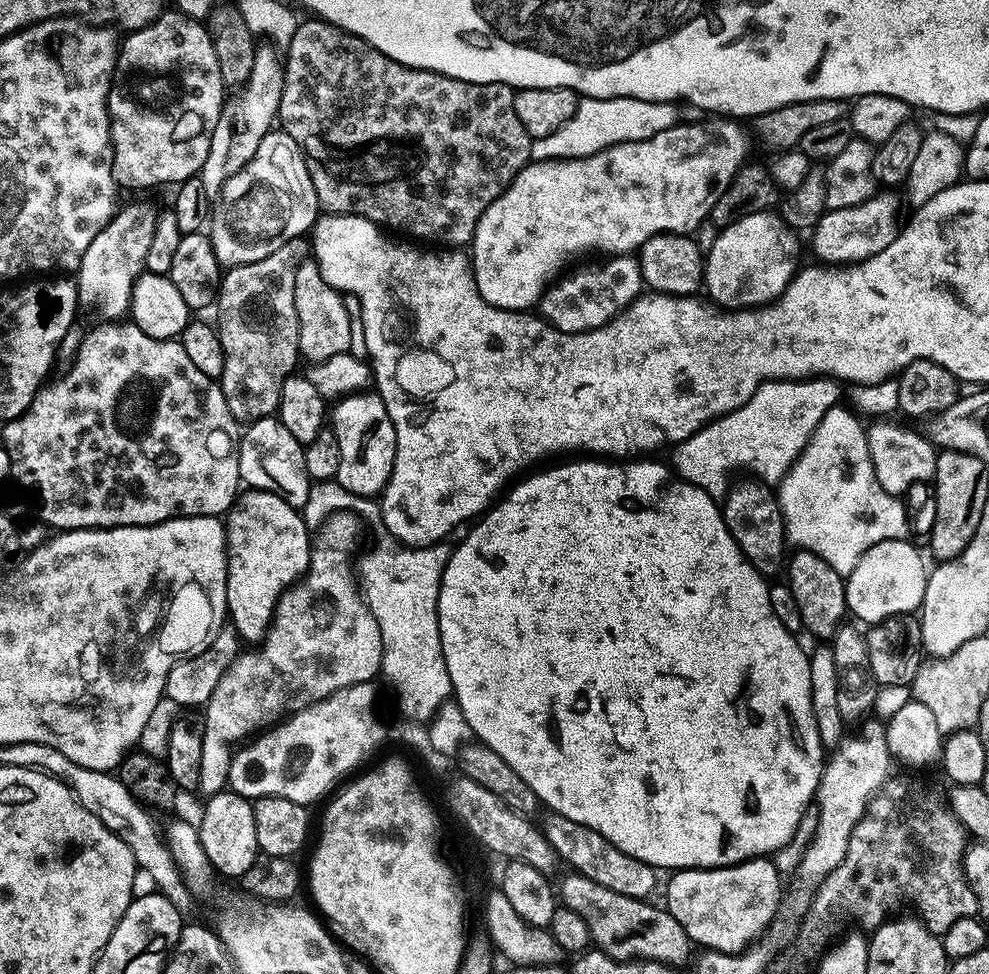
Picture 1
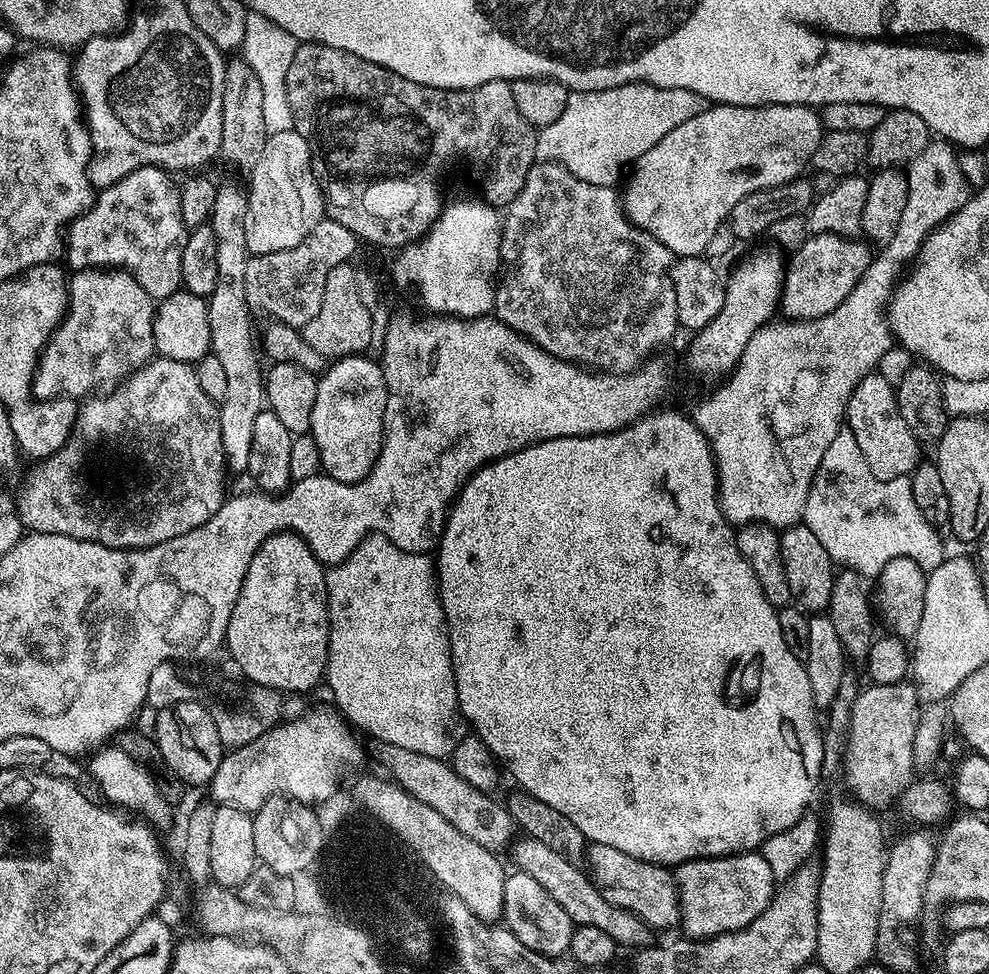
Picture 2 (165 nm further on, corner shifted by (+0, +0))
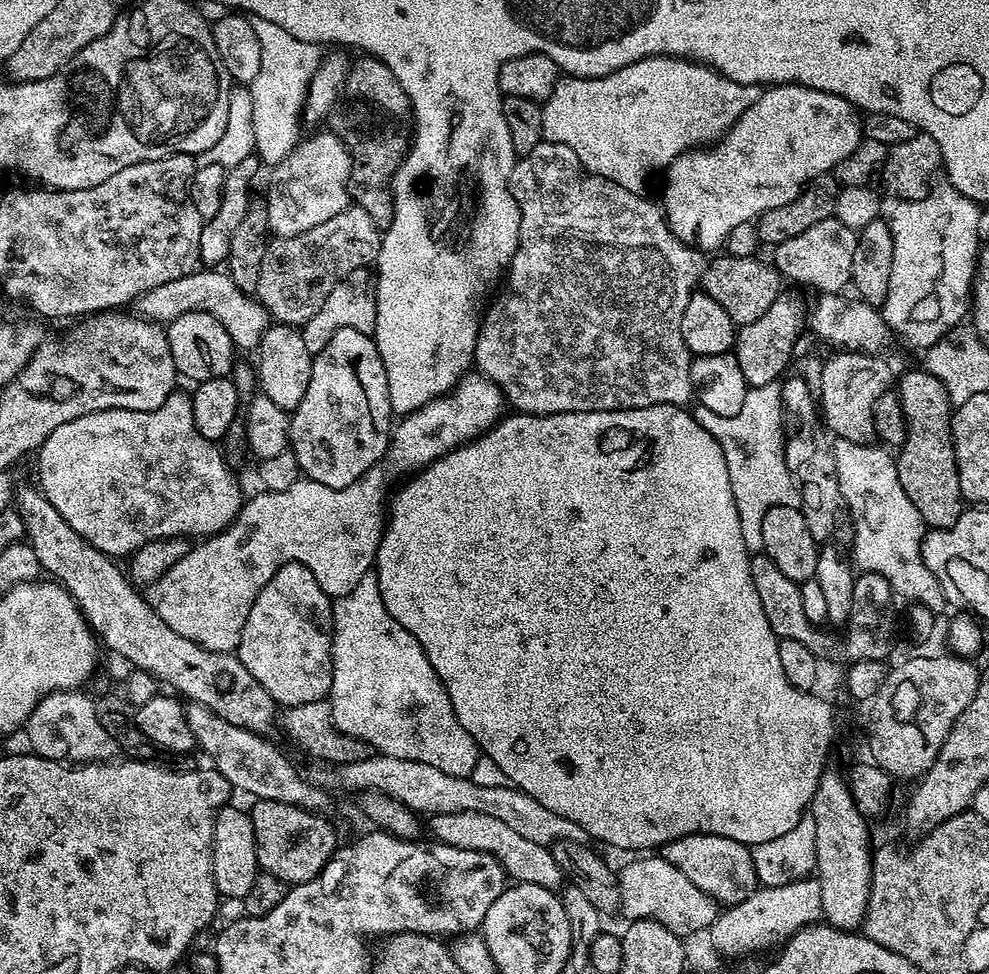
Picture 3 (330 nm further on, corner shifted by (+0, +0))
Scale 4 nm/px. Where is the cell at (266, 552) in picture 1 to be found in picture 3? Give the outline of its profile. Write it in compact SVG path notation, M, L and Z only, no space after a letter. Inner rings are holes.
M287 564L279 568L274 574L274 578L270 578L270 582L266 582L266 586L262 586L258 598L254 598L254 606L250 606L250 614L246 614L246 626L242 626L240 640L236 643L235 655L239 656L242 666L246 666L246 670L250 670L250 674L254 674L254 678L258 678L258 682L262 682L262 690L266 690L266 694L270 694L270 698L276 701L277 705L293 708L302 706L306 702L318 702L331 693L332 605L333 601L324 593L322 586L318 586L318 578L314 578L314 574L301 564Z

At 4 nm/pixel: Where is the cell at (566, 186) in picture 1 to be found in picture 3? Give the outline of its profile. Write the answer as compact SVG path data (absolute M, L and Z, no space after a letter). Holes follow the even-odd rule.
M778 84L765 87L761 91L758 102L754 102L754 106L750 106L750 110L746 110L746 114L742 114L742 118L738 118L738 122L734 122L734 126L730 126L728 133L721 136L715 144L684 152L678 158L674 158L672 164L668 165L662 176L664 179L662 211L665 220L668 221L668 228L683 244L688 245L693 250L699 250L703 253L702 251L708 252L711 248L717 247L719 249L730 234L730 230L734 230L734 226L739 226L741 222L753 222L766 210L774 210L774 206L786 206L786 202L794 202L794 198L798 198L798 194L803 192L812 181L817 180L820 176L829 175L836 169L838 162L842 162L842 158L850 158L850 154L854 154L854 150L859 146L861 139L861 113L850 102L846 102L846 98L838 98L838 94L826 94L822 90L814 90L801 84Z

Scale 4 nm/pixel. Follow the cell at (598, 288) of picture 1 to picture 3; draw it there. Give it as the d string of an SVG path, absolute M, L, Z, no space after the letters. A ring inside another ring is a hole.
M545 139L541 140L538 146L534 146L534 150L517 159L508 185L512 188L514 202L518 202L520 211L518 250L508 266L500 297L487 305L480 321L480 329L476 335L475 371L497 384L504 393L505 401L511 407L513 404L517 413L530 416L559 412L630 410L663 404L687 405L687 400L691 401L694 396L691 382L691 364L694 357L688 351L686 342L682 342L682 314L686 311L686 302L690 300L698 284L697 253L671 232L661 205L657 201L655 204L654 201L648 200L647 195L630 194L630 190L622 190L622 186L595 176L593 172L586 172L582 162L578 162L578 154L574 154L570 146L562 146L558 142Z

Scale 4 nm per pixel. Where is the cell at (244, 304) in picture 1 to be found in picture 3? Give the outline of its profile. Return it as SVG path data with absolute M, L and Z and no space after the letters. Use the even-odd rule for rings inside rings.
M355 206L342 210L342 214L334 214L334 218L322 222L322 226L314 226L314 230L306 230L306 234L269 239L266 254L262 254L262 266L259 266L258 286L254 295L273 321L302 326L314 318L318 310L322 310L322 302L330 298L330 290L334 290L338 282L345 280L354 270L368 268L375 261L376 255L380 253L381 239L381 229L372 221L370 214Z

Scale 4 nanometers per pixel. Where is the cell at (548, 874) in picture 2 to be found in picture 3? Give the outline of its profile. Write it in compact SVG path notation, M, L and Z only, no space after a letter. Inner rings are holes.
M474 810L438 814L431 817L432 832L439 843L454 846L458 850L478 850L490 854L513 881L532 884L537 890L556 890L565 883L566 877L554 862L551 847L538 842L530 842L530 838L522 838L506 822L498 818L490 818L490 814L478 814Z

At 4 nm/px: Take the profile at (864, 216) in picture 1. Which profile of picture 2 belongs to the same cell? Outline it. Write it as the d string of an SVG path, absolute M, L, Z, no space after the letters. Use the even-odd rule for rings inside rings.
M812 234L804 240L800 248L795 249L785 263L779 309L788 320L816 320L833 312L850 294L850 290L861 280L862 274L869 268L874 258L873 249L856 238L845 238L834 234Z

